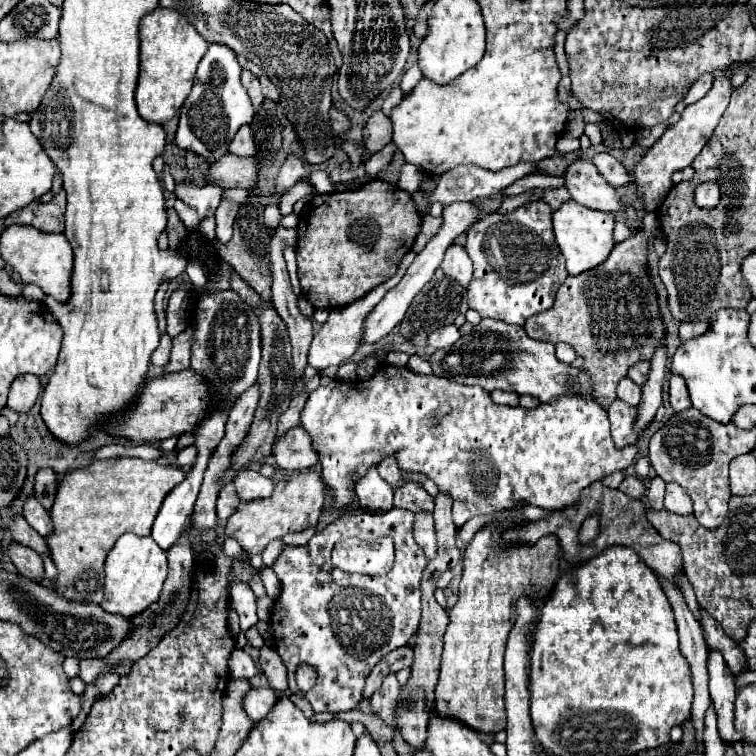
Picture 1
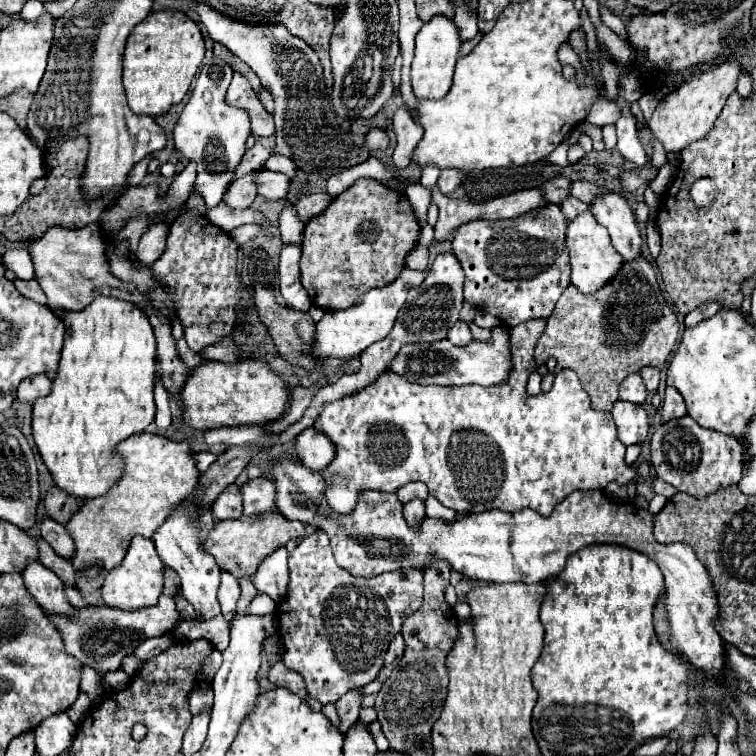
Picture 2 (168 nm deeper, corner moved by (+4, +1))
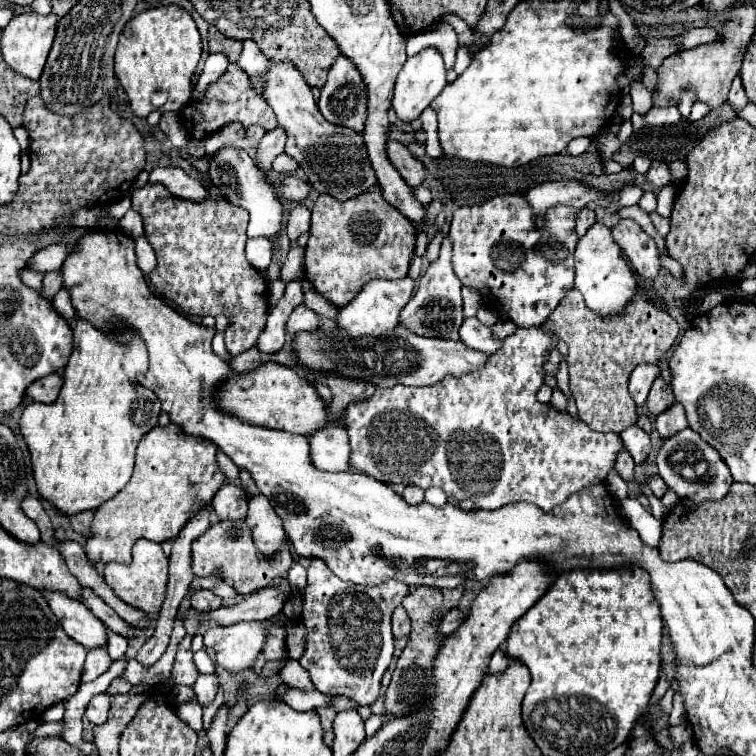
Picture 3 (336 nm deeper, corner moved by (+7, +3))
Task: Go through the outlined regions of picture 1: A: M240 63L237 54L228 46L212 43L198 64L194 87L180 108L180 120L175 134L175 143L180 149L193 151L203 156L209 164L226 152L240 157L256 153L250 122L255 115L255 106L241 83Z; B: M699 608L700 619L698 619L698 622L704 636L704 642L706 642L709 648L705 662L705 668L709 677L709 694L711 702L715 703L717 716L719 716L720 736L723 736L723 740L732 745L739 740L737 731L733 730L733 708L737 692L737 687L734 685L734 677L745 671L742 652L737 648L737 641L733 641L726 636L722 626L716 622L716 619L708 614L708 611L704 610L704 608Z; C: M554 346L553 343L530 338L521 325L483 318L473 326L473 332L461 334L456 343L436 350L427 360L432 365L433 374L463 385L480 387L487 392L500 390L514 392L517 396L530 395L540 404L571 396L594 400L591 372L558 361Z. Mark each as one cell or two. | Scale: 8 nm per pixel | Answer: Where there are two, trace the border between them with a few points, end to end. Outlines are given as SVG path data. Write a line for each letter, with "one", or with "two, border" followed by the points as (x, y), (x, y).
A: two, border (248, 124), (243, 124), (232, 135), (227, 144), (228, 151)
B: two, border (709, 649), (715, 648), (723, 656), (725, 663), (734, 676)
C: one

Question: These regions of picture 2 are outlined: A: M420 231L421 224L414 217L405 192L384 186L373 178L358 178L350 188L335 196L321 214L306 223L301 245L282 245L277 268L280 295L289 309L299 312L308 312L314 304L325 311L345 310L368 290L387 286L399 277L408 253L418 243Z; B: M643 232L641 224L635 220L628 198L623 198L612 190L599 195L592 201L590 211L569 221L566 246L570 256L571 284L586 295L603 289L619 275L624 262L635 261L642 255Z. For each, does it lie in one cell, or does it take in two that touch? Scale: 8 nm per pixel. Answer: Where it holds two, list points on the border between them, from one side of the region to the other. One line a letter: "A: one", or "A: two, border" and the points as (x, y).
A: two, border (301, 245), (298, 261), (300, 282), (313, 304)
B: two, border (588, 211), (607, 230), (611, 246), (624, 261)

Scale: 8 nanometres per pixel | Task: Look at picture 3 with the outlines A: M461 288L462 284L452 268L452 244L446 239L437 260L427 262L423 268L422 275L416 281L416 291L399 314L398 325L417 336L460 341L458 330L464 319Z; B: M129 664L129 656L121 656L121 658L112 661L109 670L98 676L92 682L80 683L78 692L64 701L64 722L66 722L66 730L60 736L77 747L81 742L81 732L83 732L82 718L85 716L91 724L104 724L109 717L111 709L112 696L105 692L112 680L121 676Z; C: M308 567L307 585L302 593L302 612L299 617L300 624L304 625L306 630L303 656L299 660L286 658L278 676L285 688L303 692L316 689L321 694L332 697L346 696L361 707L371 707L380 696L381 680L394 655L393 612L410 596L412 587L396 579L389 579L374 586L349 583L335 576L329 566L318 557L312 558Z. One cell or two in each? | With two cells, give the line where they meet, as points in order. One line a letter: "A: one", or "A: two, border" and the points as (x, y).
A: one
B: two, border (104, 692), (97, 693), (88, 702), (84, 709), (84, 715)
C: two, border (298, 660), (298, 663), (307, 672), (315, 688)

